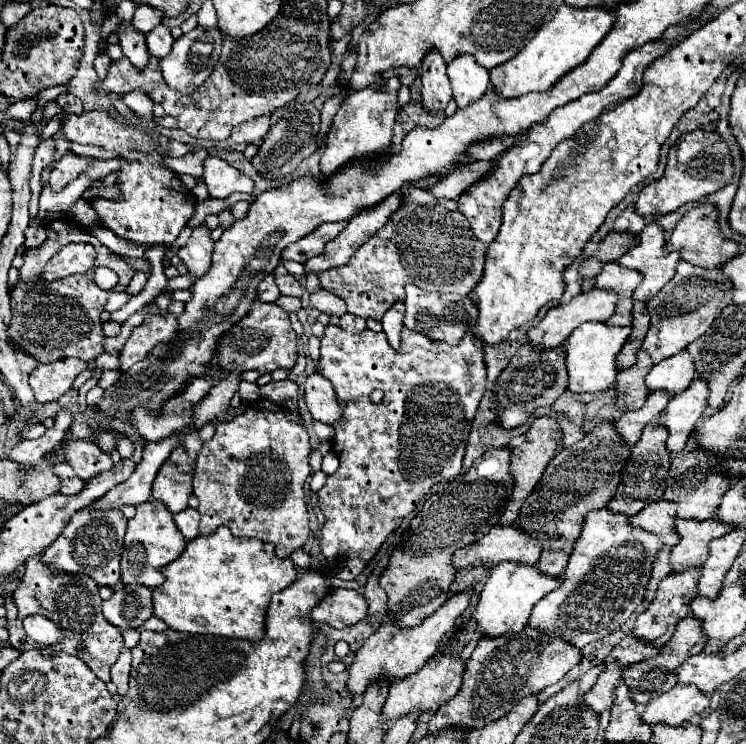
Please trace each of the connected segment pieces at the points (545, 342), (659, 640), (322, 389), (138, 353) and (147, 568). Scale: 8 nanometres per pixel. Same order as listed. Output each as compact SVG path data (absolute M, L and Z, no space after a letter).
M593 287L591 291L585 291L585 293L579 293L577 297L573 297L569 303L563 303L563 305L557 305L557 307L551 307L547 311L547 315L539 321L539 325L531 327L527 331L529 339L533 345L537 347L543 347L543 349L551 349L555 345L561 345L581 323L587 323L587 321L607 321L613 313L615 313L615 307L617 307L617 293L611 289L599 289L599 287Z
M699 567L699 569L687 569L687 571L683 571L683 573L671 573L671 575L667 575L667 577L659 583L657 599L637 617L633 635L639 637L641 641L649 643L649 645L657 645L657 647L665 645L665 643L673 637L675 625L689 615L687 605L691 605L691 601L699 595L699 591L697 591L699 573L701 573L701 567Z
M313 373L305 381L305 405L315 421L325 425L333 425L343 415L331 381L325 379L321 373Z
M149 303L149 313L143 323L133 329L125 347L119 353L121 369L129 369L133 363L145 359L149 351L161 341L171 341L177 335L177 317L171 313L161 315L155 303Z
M147 501L137 507L137 515L127 521L127 533L125 533L125 545L121 555L121 583L137 583L145 587L159 587L165 579L159 571L167 563L175 561L185 549L185 539L179 533L173 515L159 505L159 501Z

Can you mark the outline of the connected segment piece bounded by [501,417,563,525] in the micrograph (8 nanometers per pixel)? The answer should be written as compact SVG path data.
M539 417L539 419L533 421L531 429L527 431L527 439L523 441L523 445L513 449L513 455L511 455L511 473L513 473L513 479L515 479L515 487L513 487L511 503L507 505L507 509L505 509L503 517L501 517L501 523L503 525L509 525L509 523L513 523L519 517L519 509L523 507L525 497L535 489L535 485L541 479L545 467L549 465L549 461L559 451L561 439L563 439L561 427L559 427L559 423L553 417Z

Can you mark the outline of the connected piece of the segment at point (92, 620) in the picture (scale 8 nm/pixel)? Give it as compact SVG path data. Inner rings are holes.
M33 557L25 563L25 575L13 593L13 601L19 609L17 621L9 621L9 643L17 651L29 651L41 647L37 641L27 637L23 629L23 617L27 615L43 615L49 617L63 633L63 641L55 643L55 649L67 651L69 655L79 657L101 681L109 683L111 665L117 661L123 649L123 637L119 629L109 625L101 613L101 597L97 583L87 575L53 575L53 571L43 565L41 557Z

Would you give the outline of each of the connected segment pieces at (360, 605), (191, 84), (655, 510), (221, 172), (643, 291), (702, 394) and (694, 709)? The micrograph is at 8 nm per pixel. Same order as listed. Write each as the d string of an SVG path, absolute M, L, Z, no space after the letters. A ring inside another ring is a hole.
M335 589L311 611L311 617L313 621L325 623L333 629L345 629L363 621L367 617L367 609L369 601L363 593L353 589Z
M195 27L189 35L179 37L173 43L171 53L167 57L159 59L163 81L175 91L193 93L213 73L213 69L219 61L219 55L221 55L221 43L223 43L223 37L221 37L221 31L217 27L211 27L211 29Z
M657 501L645 505L635 517L631 517L631 523L647 529L653 535L659 535L663 545L673 547L679 541L675 533L675 519L677 519L675 513L677 513L677 503Z
M209 155L203 161L203 181L207 185L207 193L211 199L227 199L231 193L241 191L241 193L253 193L253 181L231 167L227 161Z
M655 221L639 233L639 239L641 241L633 249L629 249L617 263L643 273L643 281L635 289L633 299L647 303L675 275L675 267L681 257L679 253L663 251L665 231Z
M695 379L683 393L675 393L659 415L659 421L669 429L667 451L671 455L681 453L689 435L695 431L695 425L707 407L707 393L707 383Z
M677 683L673 689L653 699L641 717L649 725L669 723L677 727L689 719L697 719L699 713L703 713L709 707L709 703L711 703L711 697L705 693L699 693L695 685Z

